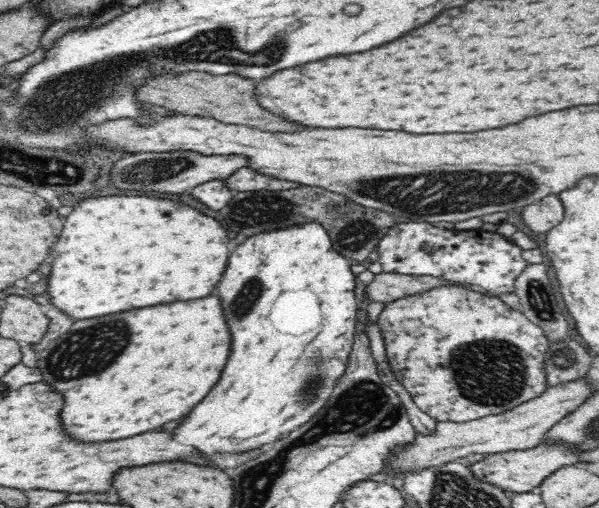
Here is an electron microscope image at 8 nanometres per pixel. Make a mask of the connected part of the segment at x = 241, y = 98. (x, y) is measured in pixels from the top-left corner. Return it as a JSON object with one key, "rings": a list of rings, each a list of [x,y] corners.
{"rings":[[[190,71],[184,73],[180,77],[158,77],[158,79],[148,79],[138,91],[136,97],[140,101],[152,103],[152,105],[160,105],[172,111],[184,115],[200,115],[200,117],[214,117],[225,124],[232,125],[250,125],[250,127],[258,127],[262,131],[300,131],[304,127],[284,121],[282,117],[276,117],[274,113],[268,113],[264,109],[260,109],[256,97],[254,97],[254,81],[242,79],[238,75],[224,75],[224,77],[216,77],[210,73],[198,73],[198,71]]]}

